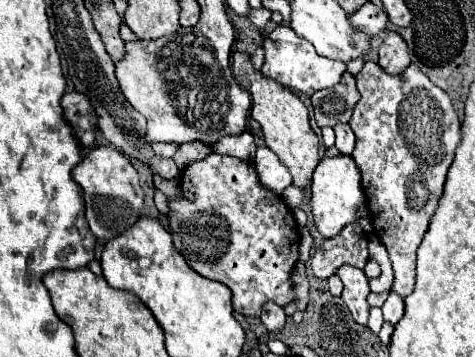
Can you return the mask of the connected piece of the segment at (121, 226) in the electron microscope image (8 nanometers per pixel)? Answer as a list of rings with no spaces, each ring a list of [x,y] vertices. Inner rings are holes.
[[[95,147],[75,169],[75,181],[83,187],[87,223],[91,233],[107,243],[135,225],[143,217],[143,189],[139,185],[139,173],[131,161],[113,147]]]

